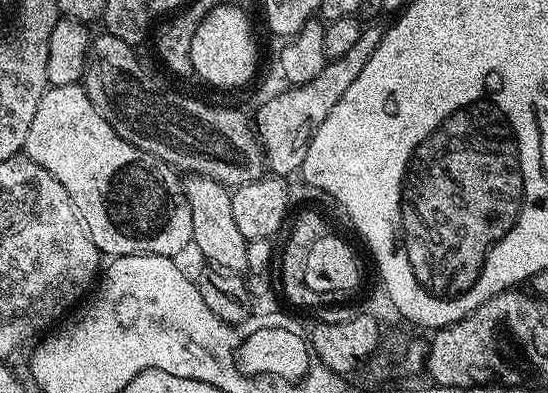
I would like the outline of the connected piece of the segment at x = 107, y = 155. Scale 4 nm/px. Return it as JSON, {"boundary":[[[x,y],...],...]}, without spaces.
{"boundary":[[[81,84],[56,85],[47,88],[40,99],[40,107],[36,107],[36,115],[32,115],[32,127],[28,127],[28,139],[24,150],[25,156],[32,158],[48,175],[52,175],[68,191],[78,219],[86,226],[92,243],[96,243],[99,254],[107,258],[124,255],[164,255],[177,258],[187,248],[191,248],[192,211],[188,207],[188,199],[182,190],[182,181],[174,166],[159,157],[153,157],[128,143],[109,125],[96,111],[92,99],[88,99],[86,90]]]}

